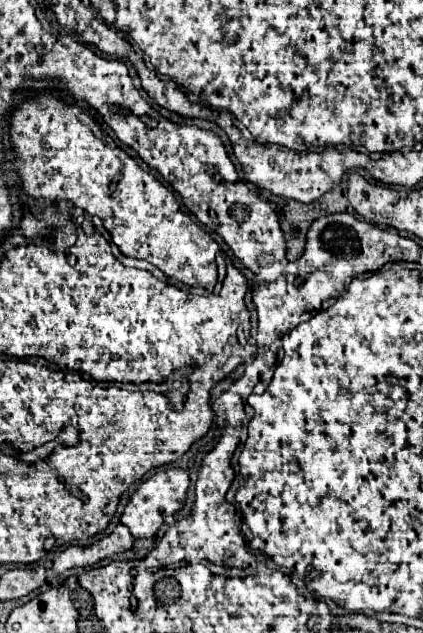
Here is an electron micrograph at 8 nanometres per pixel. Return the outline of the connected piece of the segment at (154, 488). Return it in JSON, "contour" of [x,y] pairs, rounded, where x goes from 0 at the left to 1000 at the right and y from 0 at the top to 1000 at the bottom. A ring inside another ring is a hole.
{"contour":[[[395,741],[376,744],[362,754],[352,754],[314,782],[310,791],[296,798],[296,807],[286,814],[286,826],[305,833],[310,845],[319,852],[338,848],[362,848],[376,833],[390,826],[400,814],[414,814],[433,804],[437,788],[442,788],[442,773],[447,773],[447,750],[433,741]]]}

